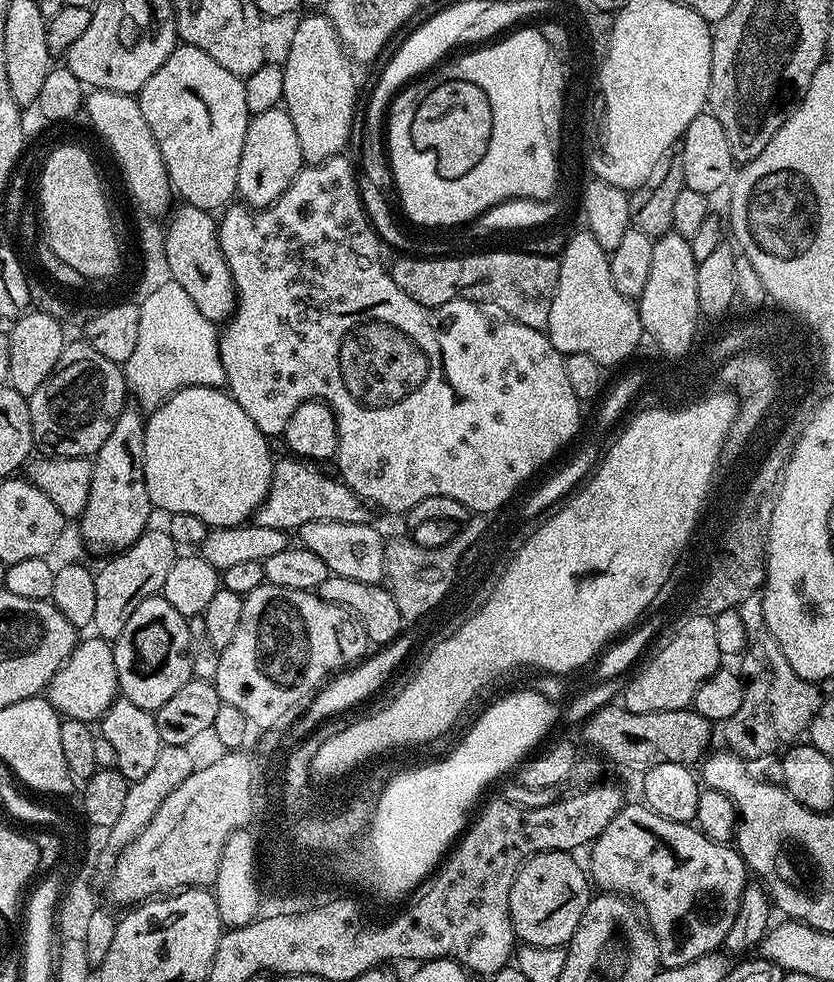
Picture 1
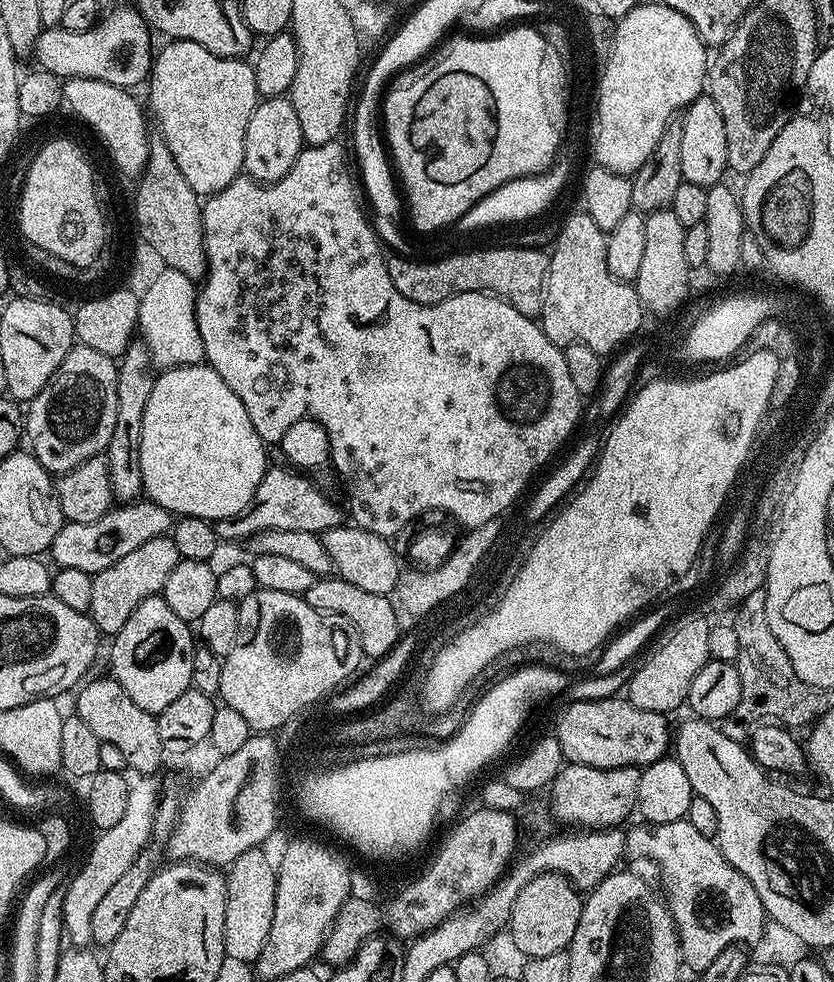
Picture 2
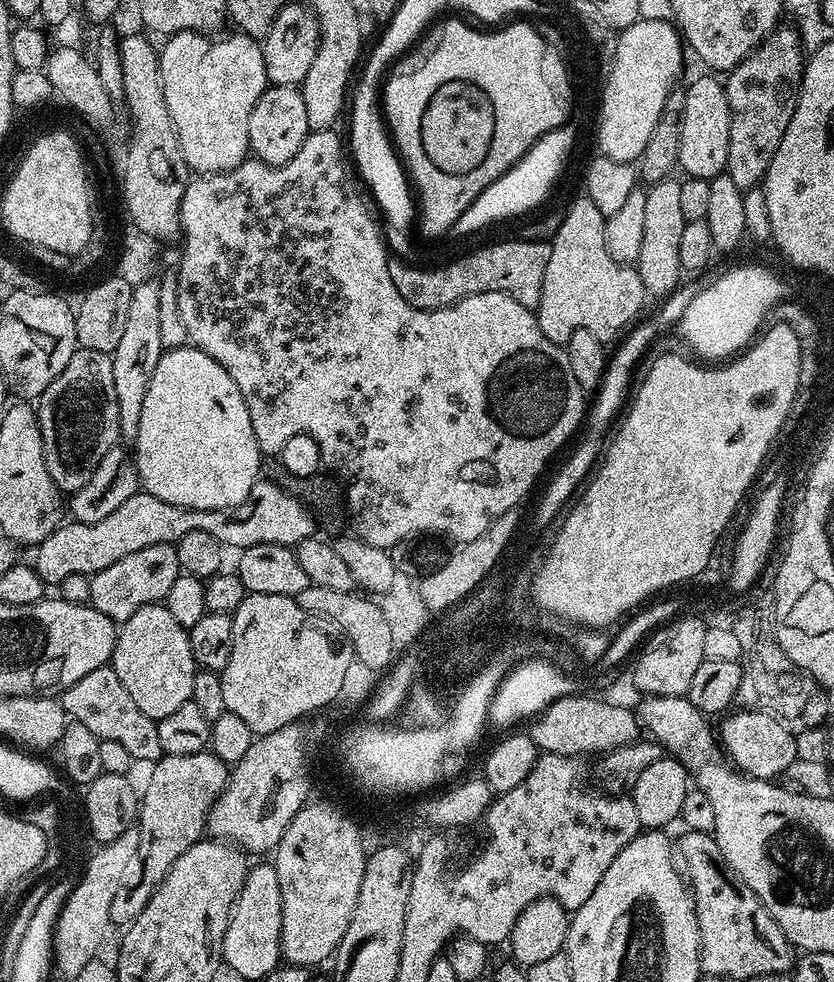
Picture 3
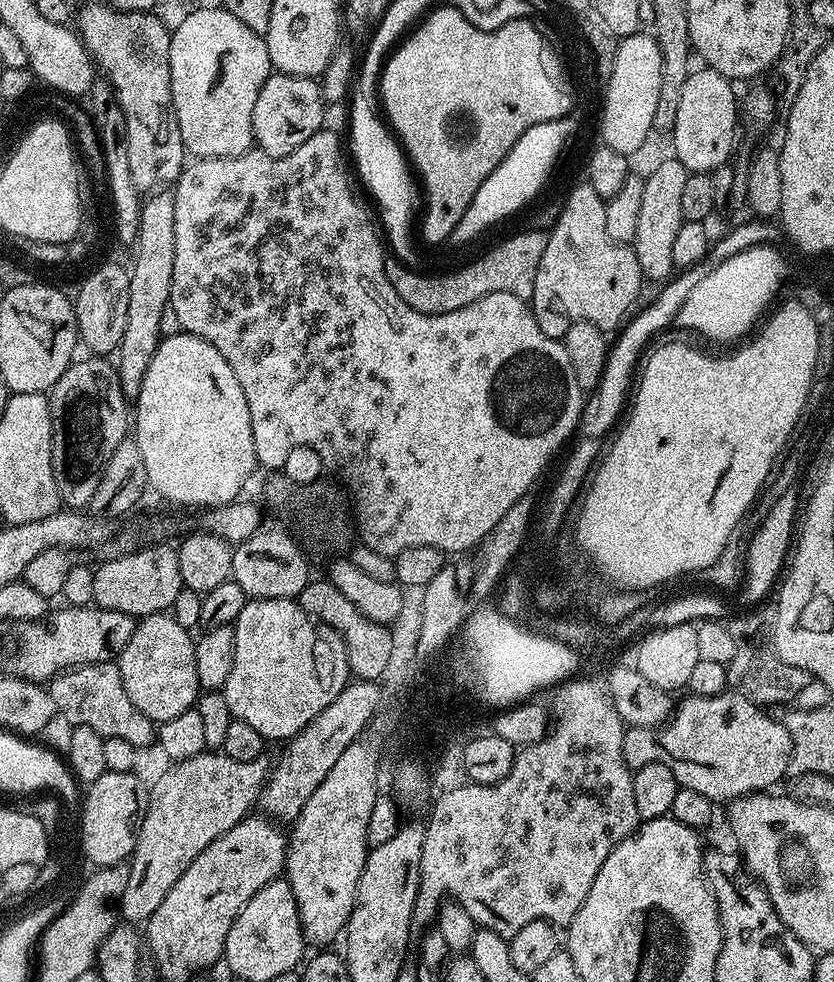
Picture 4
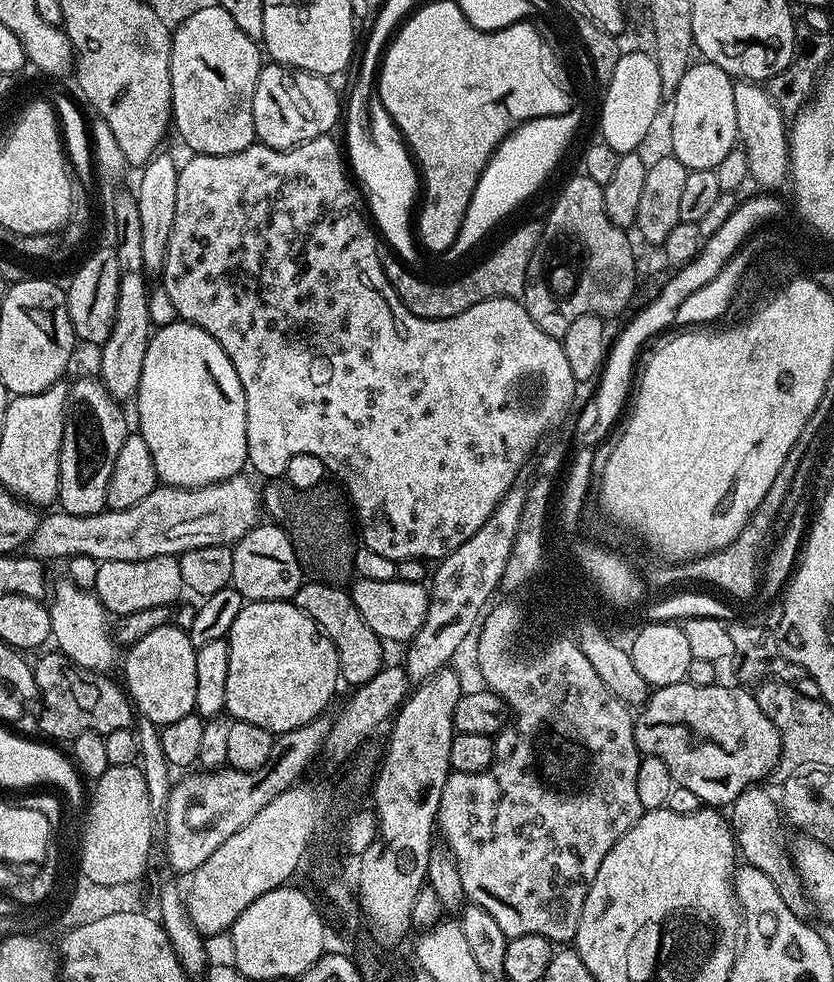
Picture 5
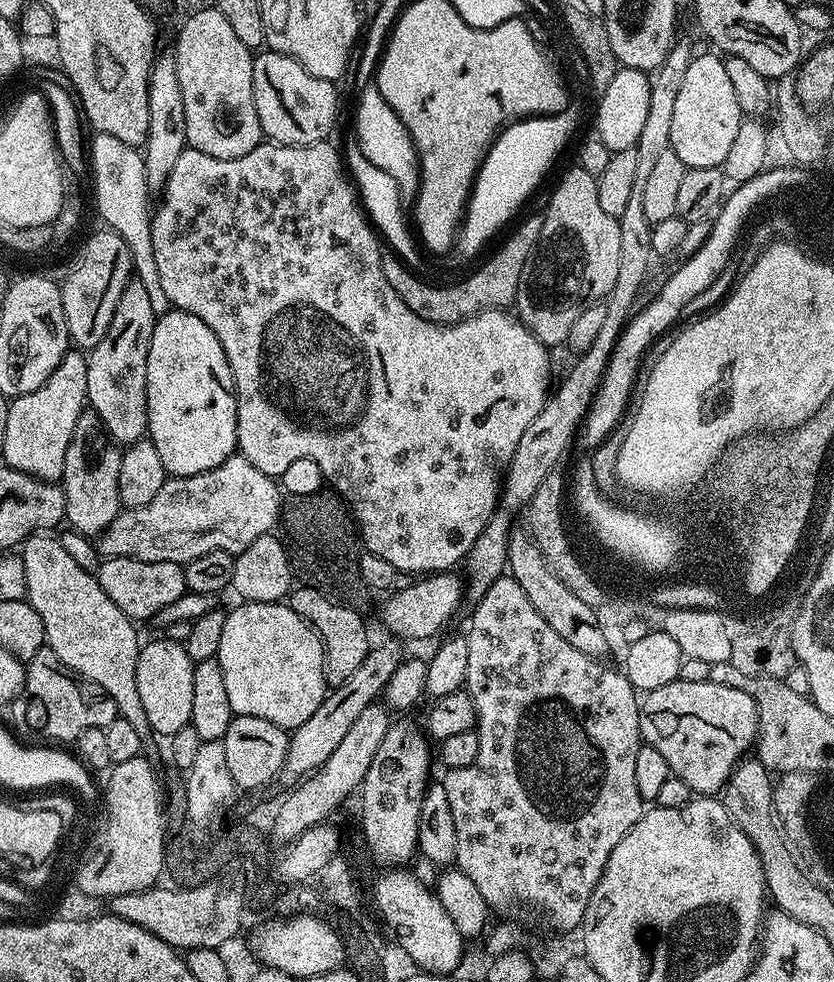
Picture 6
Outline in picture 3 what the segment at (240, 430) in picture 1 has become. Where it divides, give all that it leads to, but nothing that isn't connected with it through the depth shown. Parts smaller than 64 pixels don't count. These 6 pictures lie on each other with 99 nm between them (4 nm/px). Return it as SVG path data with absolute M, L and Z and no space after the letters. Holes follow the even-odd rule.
M191 346L169 348L161 356L142 402L142 422L138 422L134 448L141 489L174 506L194 510L236 508L246 502L250 490L262 476L262 453L254 438L254 426L250 426L250 410L246 410L234 378L202 349Z

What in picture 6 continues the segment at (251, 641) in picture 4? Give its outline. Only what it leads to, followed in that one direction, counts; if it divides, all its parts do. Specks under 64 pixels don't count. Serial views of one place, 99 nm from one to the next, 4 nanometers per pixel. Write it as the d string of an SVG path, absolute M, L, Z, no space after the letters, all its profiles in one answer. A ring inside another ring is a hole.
M244 602L224 617L222 646L216 659L222 666L226 694L237 716L266 718L274 726L294 730L324 701L324 644L311 624L287 603Z

